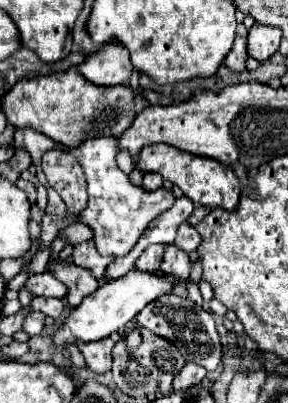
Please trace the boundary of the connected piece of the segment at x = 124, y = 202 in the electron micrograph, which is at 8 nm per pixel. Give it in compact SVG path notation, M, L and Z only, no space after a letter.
M83 140L77 148L71 148L71 154L79 160L87 176L89 186L89 204L79 214L79 222L93 230L93 242L101 256L125 256L139 240L147 224L169 210L175 202L175 196L167 188L157 188L147 192L143 186L131 184L129 176L119 170L115 154L119 150L119 140Z

